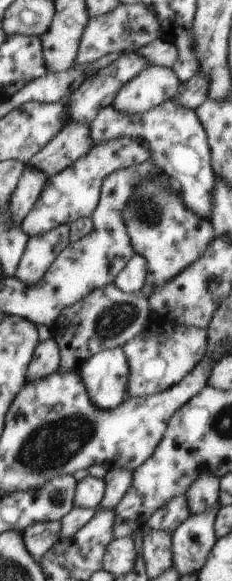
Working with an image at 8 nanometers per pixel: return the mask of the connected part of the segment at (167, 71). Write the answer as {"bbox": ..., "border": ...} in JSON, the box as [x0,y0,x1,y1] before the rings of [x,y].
{"bbox":[111,65,181,118],"border":[[[152,65],[132,80],[111,102],[112,108],[129,118],[142,115],[178,94],[181,81],[171,68]]]}

